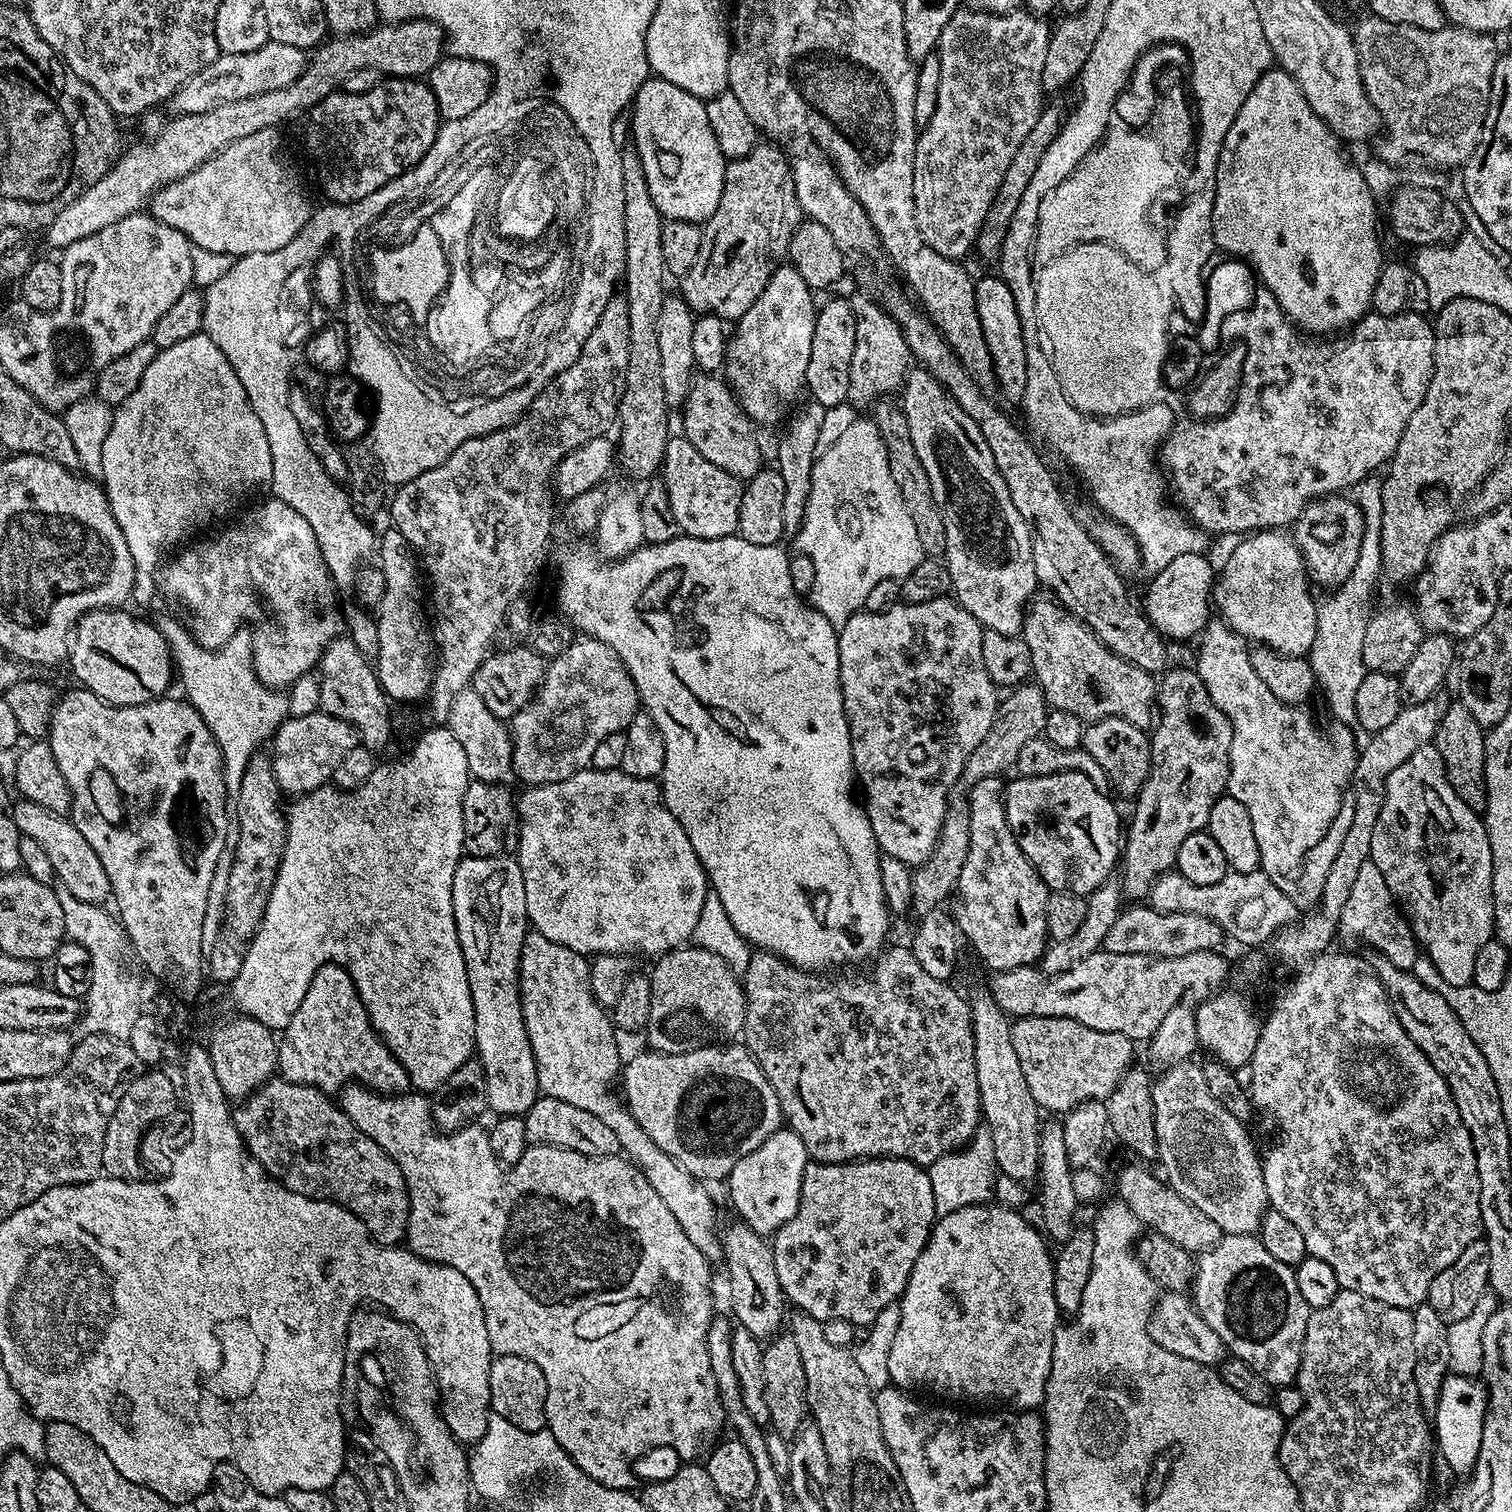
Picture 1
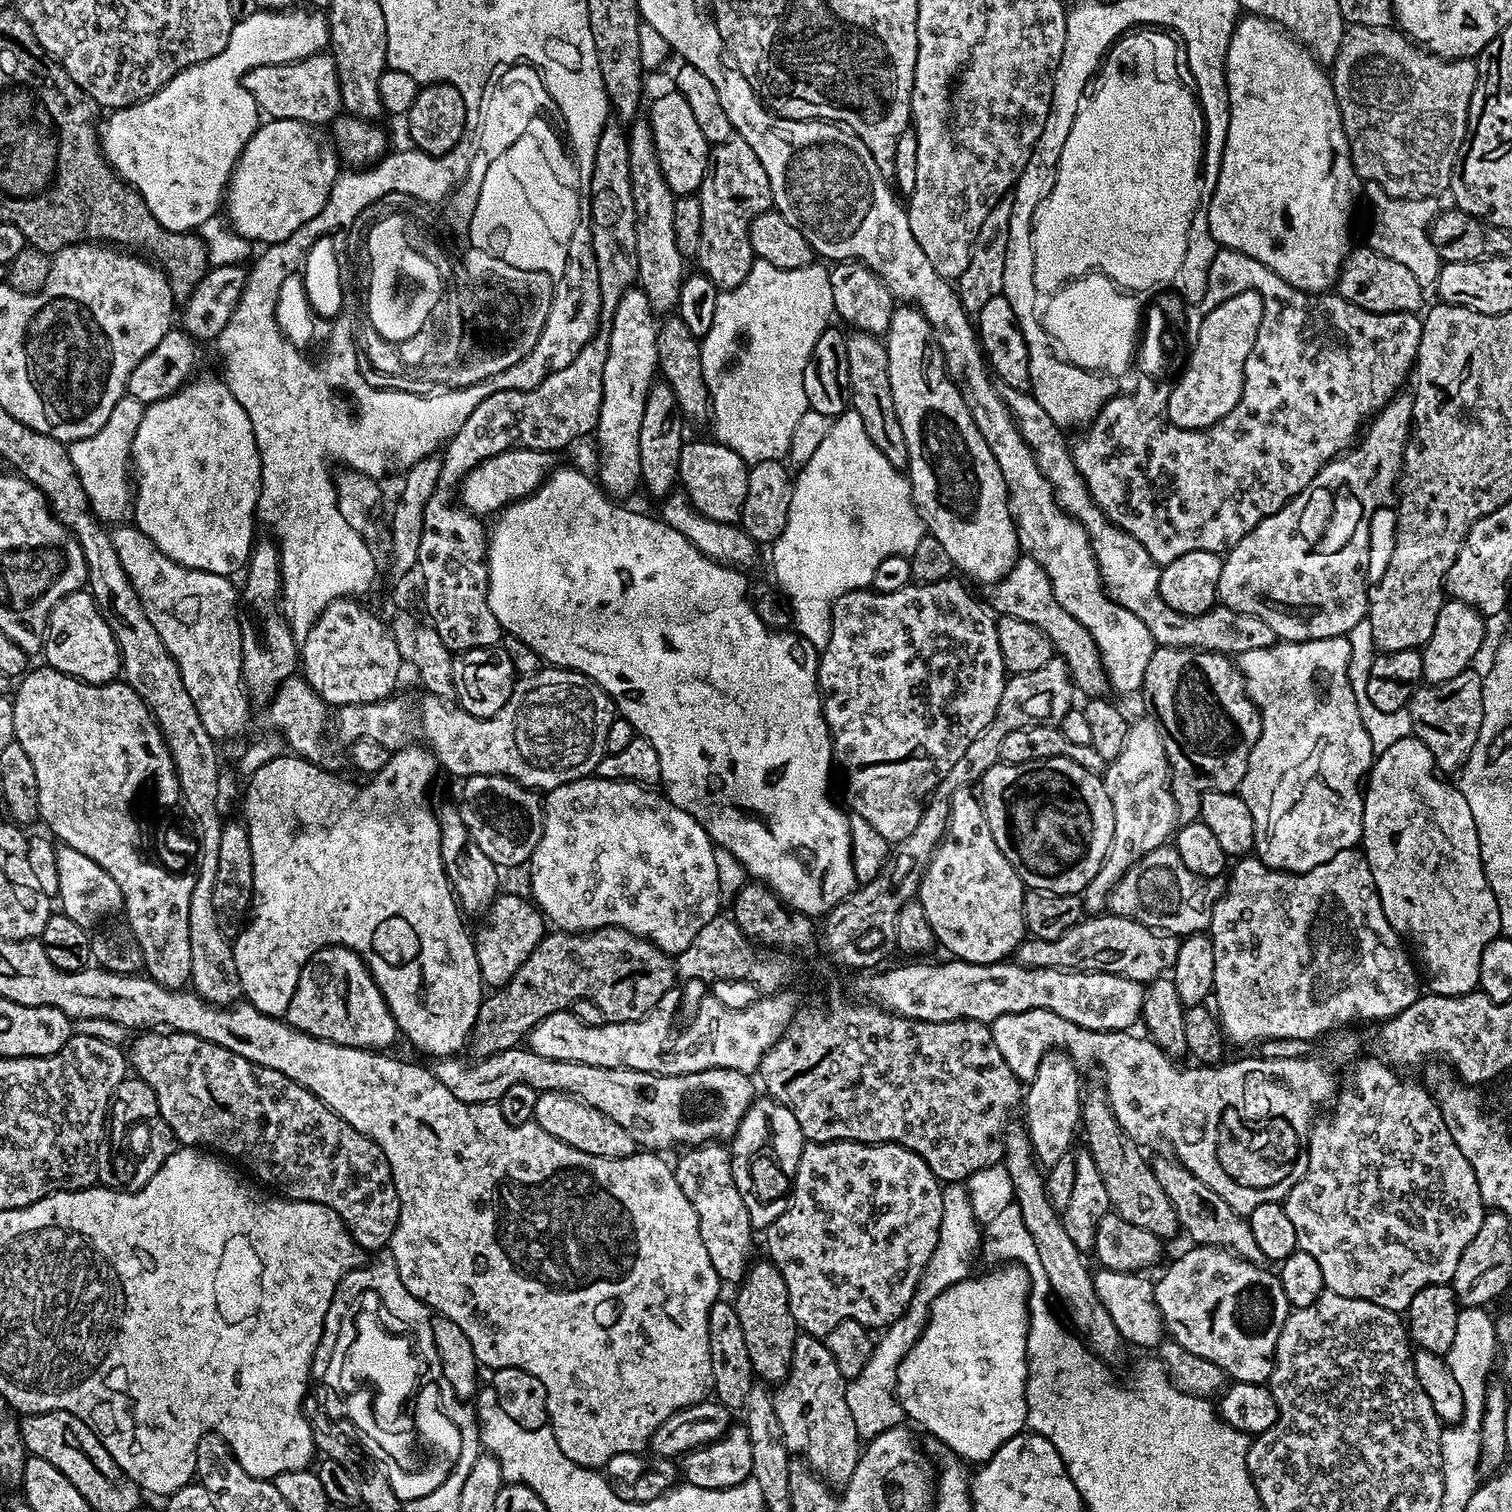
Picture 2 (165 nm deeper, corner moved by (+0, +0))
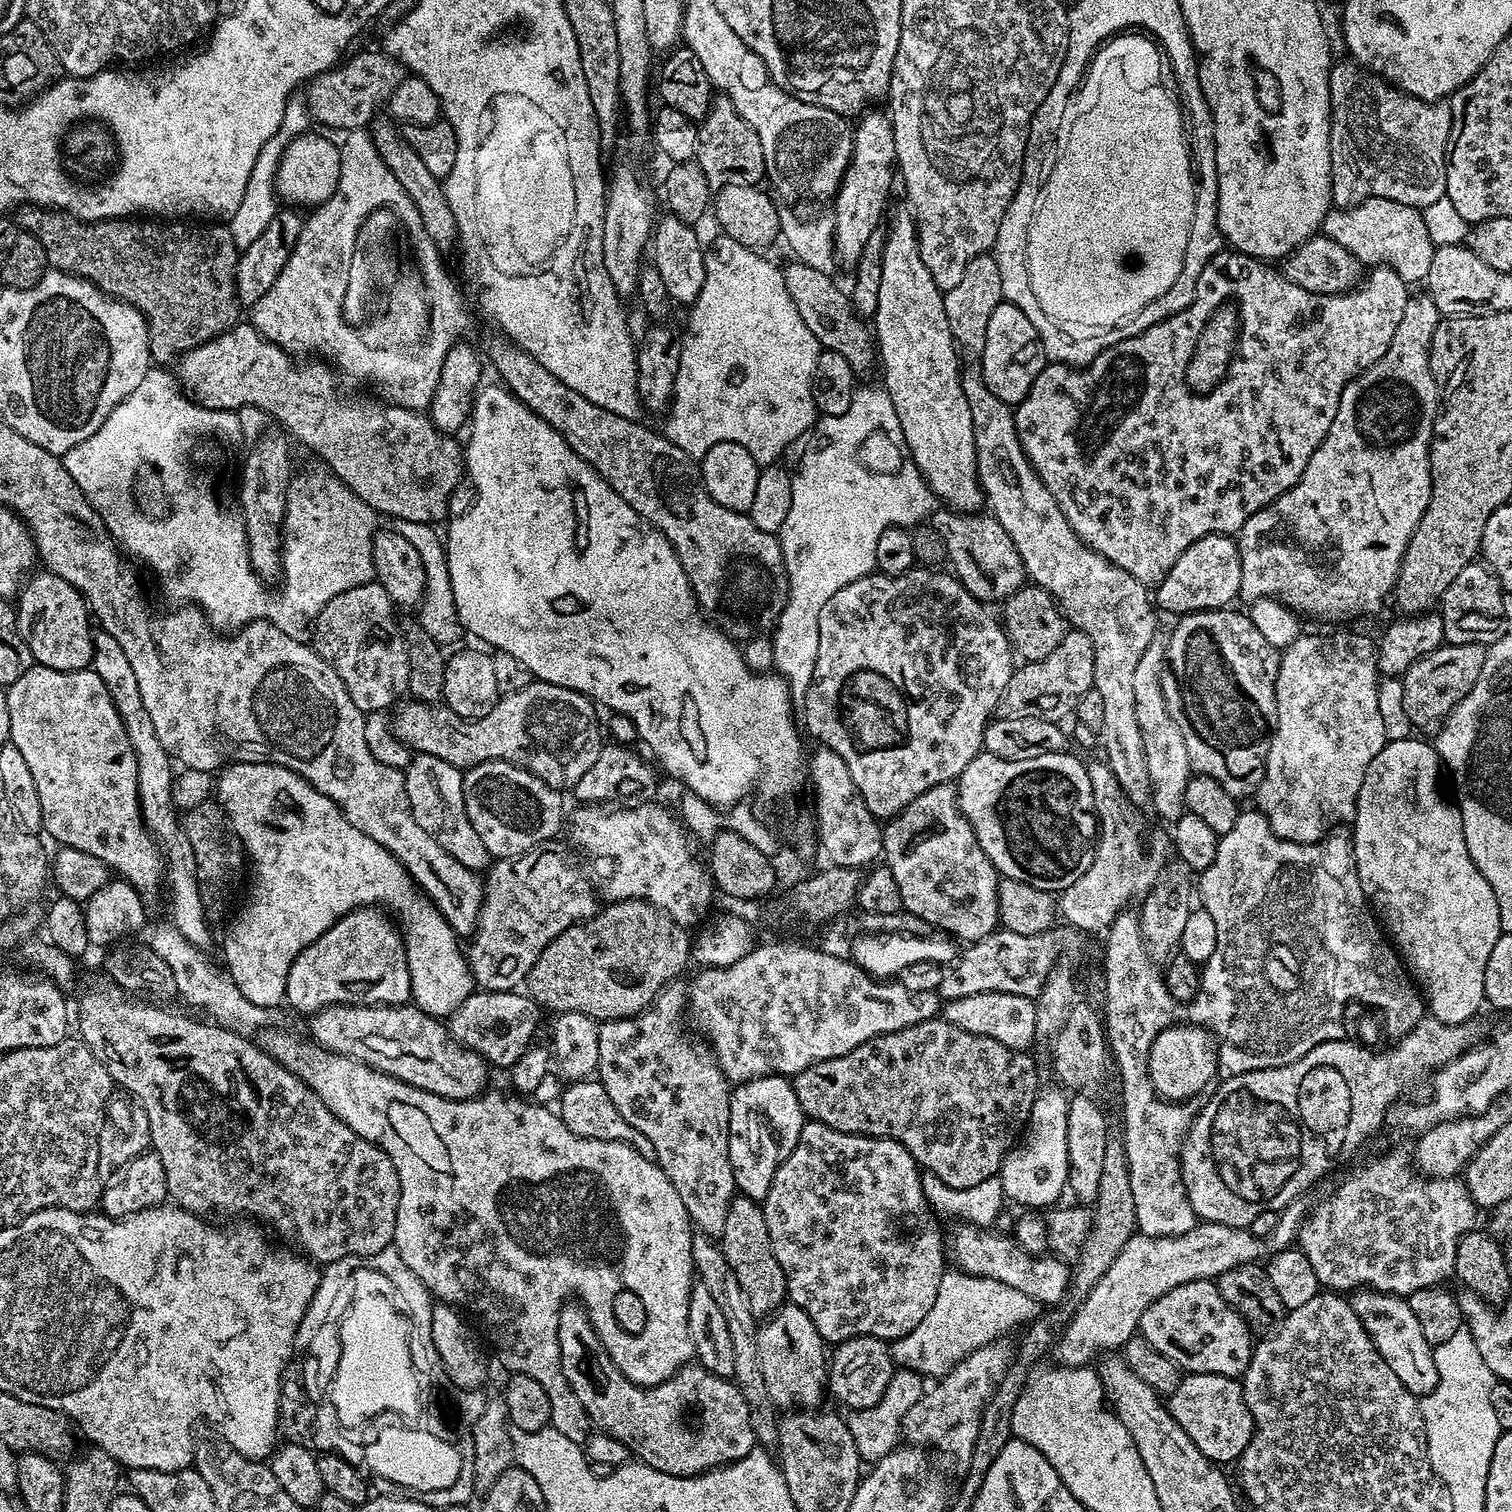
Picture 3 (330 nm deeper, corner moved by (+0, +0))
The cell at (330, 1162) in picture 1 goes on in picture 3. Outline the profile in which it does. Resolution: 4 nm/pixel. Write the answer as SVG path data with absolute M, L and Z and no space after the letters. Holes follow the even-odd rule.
M107 979L104 980L97 982L93 992L84 992L80 996L78 1036L92 1051L94 1058L98 1058L98 1062L106 1066L113 1085L120 1087L121 1084L126 1091L136 1095L135 1103L146 1121L151 1151L156 1152L158 1158L162 1158L162 1167L166 1169L168 1195L175 1207L184 1208L201 1218L207 1217L207 1212L212 1211L221 1212L224 1216L253 1216L256 1220L269 1220L273 1230L282 1239L297 1244L292 1246L307 1254L320 1266L333 1264L347 1256L373 1256L391 1245L394 1238L394 1222L398 1218L400 1183L394 1170L394 1162L390 1162L388 1155L379 1146L350 1130L350 1126L339 1120L318 1098L318 1094L314 1094L314 1090L305 1086L296 1075L282 1067L273 1056L269 1056L260 1047L259 1043L253 1042L247 1035L232 1032L215 1022L203 1024L192 1016L163 1012L162 1009L150 1005L153 1004L150 1002L135 1004L132 1001L135 999L129 998L123 988L116 987Z

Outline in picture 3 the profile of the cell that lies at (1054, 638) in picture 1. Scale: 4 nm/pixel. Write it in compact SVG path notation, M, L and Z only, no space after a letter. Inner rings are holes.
M936 510L930 517L930 526L938 530L942 542L946 545L947 563L952 564L953 568L951 571L975 600L1003 602L1010 599L1018 589L1025 587L1026 573L1022 558L1010 534L1006 534L995 516Z

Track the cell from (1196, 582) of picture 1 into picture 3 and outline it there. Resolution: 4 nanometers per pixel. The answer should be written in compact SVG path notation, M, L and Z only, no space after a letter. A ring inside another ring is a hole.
M1231 535L1207 536L1194 542L1174 562L1174 566L1164 575L1164 580L1154 592L1154 600L1161 609L1175 614L1190 612L1210 612L1224 610L1232 599L1240 596L1242 562L1239 543Z

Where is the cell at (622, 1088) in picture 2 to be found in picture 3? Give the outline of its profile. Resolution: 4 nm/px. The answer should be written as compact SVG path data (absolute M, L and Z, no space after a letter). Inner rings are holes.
M335 1004L323 1008L311 1017L311 1039L334 1054L354 1058L374 1070L398 1078L418 1090L438 1094L447 1100L472 1100L489 1087L489 1065L474 1050L464 1048L452 1037L451 1031L444 1028L439 1019L426 1014L422 1009L406 1004Z

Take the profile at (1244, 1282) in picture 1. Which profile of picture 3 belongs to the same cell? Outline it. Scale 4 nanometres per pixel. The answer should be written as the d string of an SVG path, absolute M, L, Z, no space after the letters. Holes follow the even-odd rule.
M1211 1280L1186 1282L1170 1290L1170 1294L1162 1294L1162 1298L1155 1300L1146 1310L1146 1314L1142 1314L1138 1332L1146 1342L1150 1342L1150 1346L1154 1346L1154 1350L1166 1354L1166 1358L1173 1360L1185 1373L1205 1372L1240 1378L1252 1360L1253 1329L1224 1301Z

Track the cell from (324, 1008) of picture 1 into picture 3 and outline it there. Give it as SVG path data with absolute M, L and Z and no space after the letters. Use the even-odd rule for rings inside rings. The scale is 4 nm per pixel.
M379 907L347 912L290 966L284 1000L296 1012L315 1014L335 1004L406 1004L412 999L403 935Z

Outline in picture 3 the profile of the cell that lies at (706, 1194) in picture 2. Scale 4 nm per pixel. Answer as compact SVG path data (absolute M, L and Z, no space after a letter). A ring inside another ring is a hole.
M673 982L657 994L654 1002L645 1012L639 1012L637 1016L631 1016L625 1020L603 1021L600 1024L600 1033L598 1034L596 1072L600 1085L604 1087L606 1094L610 1094L610 1102L614 1102L614 1106L618 1106L618 1114L622 1114L622 1118L626 1118L626 1122L630 1122L630 1126L642 1130L642 1134L646 1134L646 1138L650 1138L651 1144L654 1145L655 1161L666 1174L666 1178L670 1178L674 1190L678 1190L678 1198L682 1198L682 1206L686 1206L688 1219L703 1235L718 1238L726 1226L726 1210L730 1208L730 1202L738 1192L728 1157L728 1123L730 1122L730 1102L732 1101L730 1081L716 1065L711 1047L703 1039L700 1039L701 1041L691 1040L688 1037L684 1030L684 1016L686 1020L686 988L685 985L680 985L680 982Z

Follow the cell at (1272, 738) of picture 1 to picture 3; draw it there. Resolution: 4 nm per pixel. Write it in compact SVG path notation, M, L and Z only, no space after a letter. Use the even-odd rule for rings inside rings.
M1336 632L1333 636L1307 636L1301 634L1293 644L1283 649L1276 679L1276 726L1272 730L1272 741L1266 754L1264 777L1254 797L1258 802L1258 811L1270 822L1270 830L1278 838L1298 842L1299 844L1317 844L1325 836L1335 833L1339 824L1351 825L1356 818L1358 794L1362 790L1362 778L1366 778L1366 770L1370 762L1384 748L1390 739L1388 728L1384 725L1384 712L1380 709L1381 677L1376 671L1376 644L1368 636L1359 636L1356 632Z

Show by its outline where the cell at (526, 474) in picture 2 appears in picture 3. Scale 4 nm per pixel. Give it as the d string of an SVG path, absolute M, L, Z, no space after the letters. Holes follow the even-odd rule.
M237 322L228 332L180 357L178 383L187 395L204 408L219 412L261 408L285 428L283 431L293 441L296 439L314 455L321 456L328 463L327 471L377 514L384 515L385 512L393 516L396 522L405 520L430 525L442 519L448 512L448 499L452 491L459 486L460 476L462 480L466 472L461 441L459 444L458 439L438 431L423 411L401 408L393 403L371 404L368 400L351 400L343 396L336 385L337 373L327 363L319 364L316 361L319 359L305 359L308 360L305 364L295 364L292 360L295 359L289 353L277 344L271 344L250 322Z

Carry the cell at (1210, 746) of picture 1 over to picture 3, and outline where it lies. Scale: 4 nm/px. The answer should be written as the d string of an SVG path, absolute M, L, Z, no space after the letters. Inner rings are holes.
M1213 610L1210 612L1190 612L1179 617L1176 629L1172 632L1172 637L1166 640L1166 667L1162 686L1164 687L1164 697L1166 706L1170 710L1170 718L1182 730L1182 742L1186 742L1186 754L1189 755L1190 766L1193 773L1198 776L1209 776L1214 778L1238 802L1244 799L1255 797L1260 783L1264 777L1264 767L1266 766L1266 754L1272 741L1272 730L1276 726L1276 679L1278 678L1278 666L1280 665L1281 653L1266 638L1262 638L1262 630L1254 626L1251 615L1233 610Z

